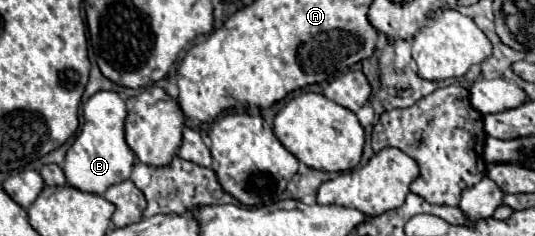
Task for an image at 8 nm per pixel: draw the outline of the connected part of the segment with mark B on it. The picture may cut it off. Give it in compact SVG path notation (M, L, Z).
M97 91L83 105L83 129L63 161L63 171L69 185L81 191L103 195L113 183L129 179L129 173L135 165L135 153L125 141L125 117L127 105L115 91Z

